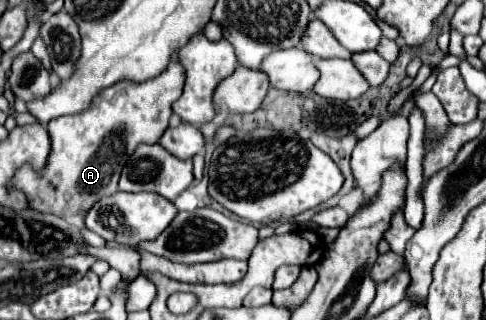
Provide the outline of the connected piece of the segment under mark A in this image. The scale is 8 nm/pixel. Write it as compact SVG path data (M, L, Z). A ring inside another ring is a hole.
M173 52L169 66L159 76L145 82L119 80L99 90L87 110L51 120L47 124L51 136L49 168L45 172L33 172L31 168L17 172L17 188L29 196L31 208L73 216L89 210L101 196L117 192L121 168L135 148L139 144L157 144L163 136L171 116L171 104L181 96L183 82L185 68L179 62L179 52Z

